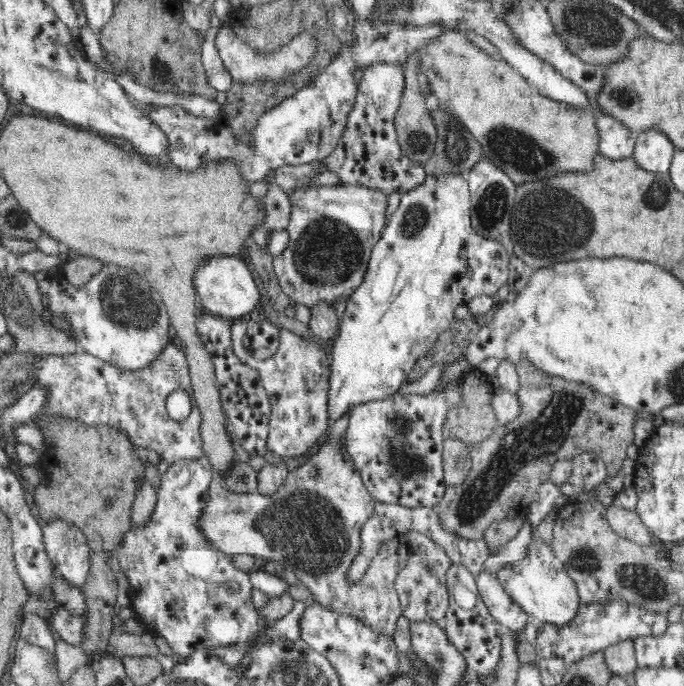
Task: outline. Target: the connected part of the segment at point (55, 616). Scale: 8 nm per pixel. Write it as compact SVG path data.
M57 606L50 616L53 630L60 634L60 638L67 644L80 647L84 645L85 626L88 624L88 614L79 618L71 614L64 606Z

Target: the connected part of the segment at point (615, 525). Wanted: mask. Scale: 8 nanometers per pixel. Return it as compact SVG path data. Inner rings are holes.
M615 503L607 508L607 520L617 535L638 545L651 546L652 536L635 511Z

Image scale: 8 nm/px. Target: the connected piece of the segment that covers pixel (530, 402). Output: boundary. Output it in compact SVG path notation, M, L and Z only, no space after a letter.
M518 363L520 388L517 397L520 414L506 426L497 426L486 440L471 446L471 469L462 484L447 486L442 502L435 508L441 528L466 540L480 540L495 521L526 516L528 504L536 489L550 478L551 468L560 459L573 459L585 452L602 456L607 466L607 476L616 476L626 449L634 443L634 423L640 413L595 391L584 383L548 375L532 363Z

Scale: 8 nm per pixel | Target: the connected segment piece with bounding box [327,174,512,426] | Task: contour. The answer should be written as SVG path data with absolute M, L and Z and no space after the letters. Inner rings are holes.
M448 174L448 176L428 175L420 186L400 196L399 207L393 213L390 222L383 228L378 242L375 242L362 284L355 288L354 292L345 302L344 309L346 312L344 312L344 320L340 320L339 334L333 340L333 345L330 346L332 364L330 364L329 390L327 391L327 414L330 426L356 405L378 401L379 399L387 399L391 394L394 394L400 384L408 378L408 374L410 374L414 365L420 359L424 358L424 356L434 351L435 342L438 340L439 335L449 328L451 322L454 320L453 313L458 306L467 305L471 298L477 296L486 295L495 297L498 288L507 282L510 272L509 260L512 255L499 242L491 241L489 238L484 238L482 235L476 233L471 225L471 213L469 182L465 176L458 174Z

